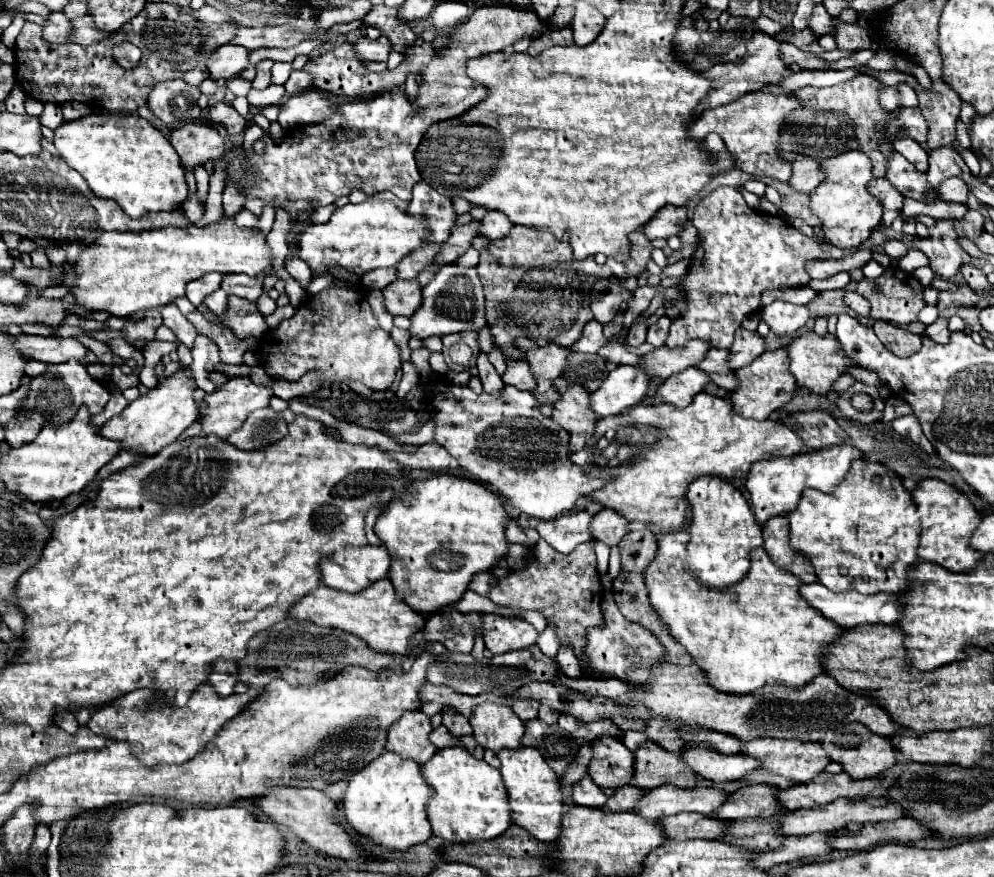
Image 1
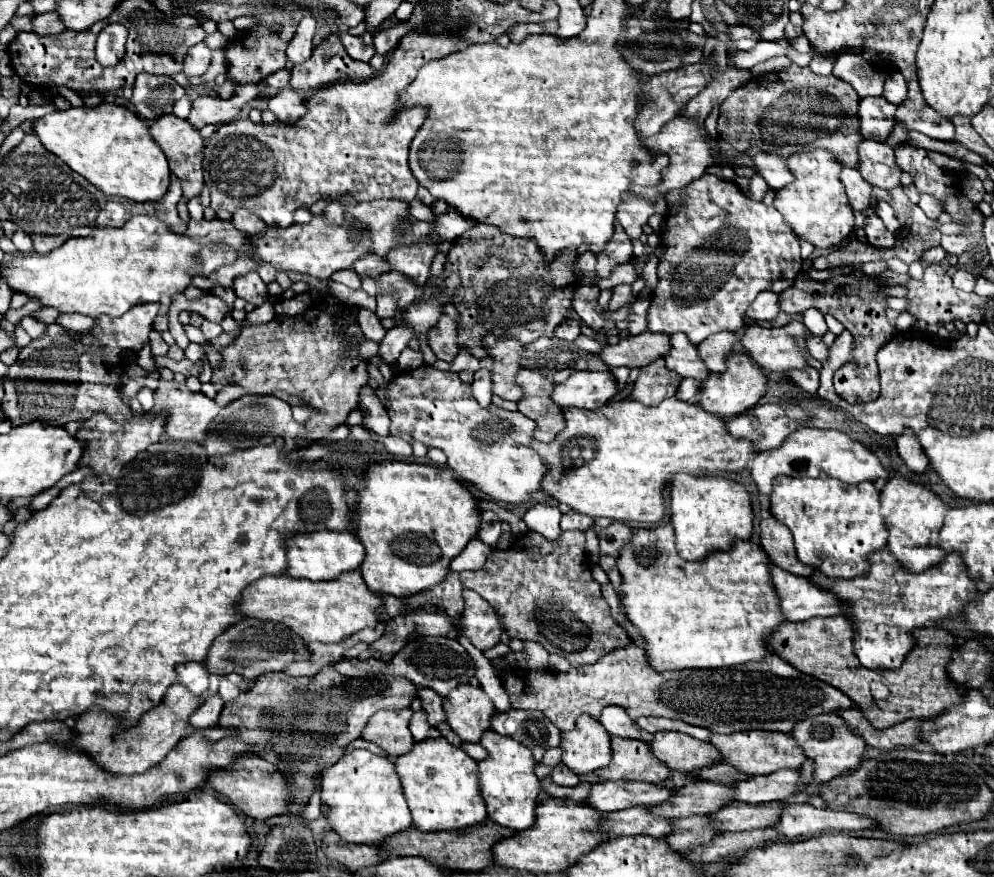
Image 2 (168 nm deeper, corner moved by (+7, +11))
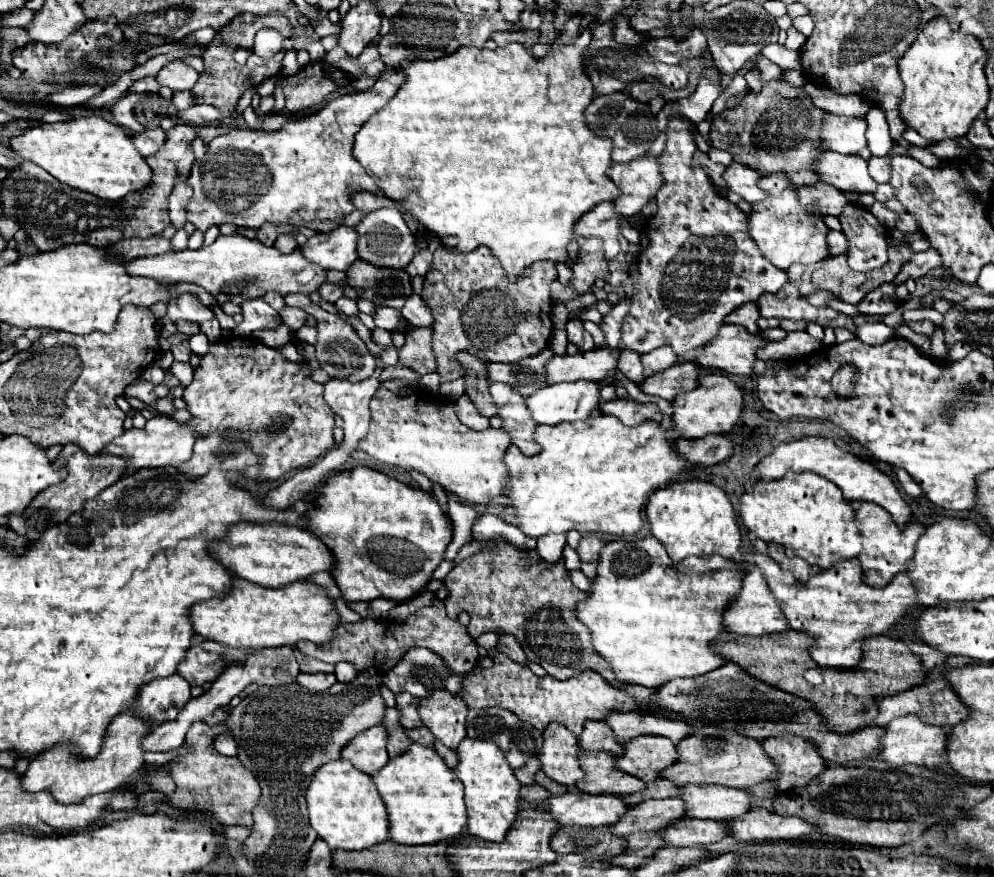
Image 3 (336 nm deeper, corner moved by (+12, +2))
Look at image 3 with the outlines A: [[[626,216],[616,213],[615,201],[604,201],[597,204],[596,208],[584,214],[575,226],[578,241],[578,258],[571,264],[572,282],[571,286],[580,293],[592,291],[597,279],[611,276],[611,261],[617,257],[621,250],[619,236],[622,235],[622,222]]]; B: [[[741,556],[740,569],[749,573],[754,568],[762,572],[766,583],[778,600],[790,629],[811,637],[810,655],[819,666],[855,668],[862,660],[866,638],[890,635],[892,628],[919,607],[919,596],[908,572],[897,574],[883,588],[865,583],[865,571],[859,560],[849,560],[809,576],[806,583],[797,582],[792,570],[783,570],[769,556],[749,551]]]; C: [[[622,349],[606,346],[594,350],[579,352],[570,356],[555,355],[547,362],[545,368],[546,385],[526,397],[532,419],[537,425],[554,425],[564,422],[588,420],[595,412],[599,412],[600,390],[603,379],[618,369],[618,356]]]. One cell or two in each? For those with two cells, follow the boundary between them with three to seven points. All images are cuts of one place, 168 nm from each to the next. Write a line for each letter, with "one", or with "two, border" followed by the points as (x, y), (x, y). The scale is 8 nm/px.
A: two, border (577, 238), (580, 236), (597, 236), (600, 238), (603, 241), (604, 255), (610, 262)
B: one
C: two, border (599, 383), (589, 379), (577, 379), (572, 382), (561, 381), (546, 385)

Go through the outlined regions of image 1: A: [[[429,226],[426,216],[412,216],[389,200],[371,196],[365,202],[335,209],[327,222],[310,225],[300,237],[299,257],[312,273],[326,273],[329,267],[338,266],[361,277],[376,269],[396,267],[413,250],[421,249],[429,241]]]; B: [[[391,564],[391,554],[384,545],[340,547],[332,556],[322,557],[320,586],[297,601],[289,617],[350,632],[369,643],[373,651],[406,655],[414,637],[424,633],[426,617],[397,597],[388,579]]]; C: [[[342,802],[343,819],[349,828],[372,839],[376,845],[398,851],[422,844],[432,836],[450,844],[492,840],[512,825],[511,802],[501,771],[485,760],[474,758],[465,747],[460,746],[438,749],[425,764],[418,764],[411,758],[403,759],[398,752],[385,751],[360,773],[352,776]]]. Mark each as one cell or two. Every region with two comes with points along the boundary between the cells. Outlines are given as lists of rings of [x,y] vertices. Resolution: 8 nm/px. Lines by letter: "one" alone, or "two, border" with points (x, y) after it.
A: one
B: two, border (387, 578), (378, 579), (356, 593), (321, 584)
C: two, border (422, 764), (422, 775), (433, 789), (433, 794), (426, 803), (426, 814), (433, 835)

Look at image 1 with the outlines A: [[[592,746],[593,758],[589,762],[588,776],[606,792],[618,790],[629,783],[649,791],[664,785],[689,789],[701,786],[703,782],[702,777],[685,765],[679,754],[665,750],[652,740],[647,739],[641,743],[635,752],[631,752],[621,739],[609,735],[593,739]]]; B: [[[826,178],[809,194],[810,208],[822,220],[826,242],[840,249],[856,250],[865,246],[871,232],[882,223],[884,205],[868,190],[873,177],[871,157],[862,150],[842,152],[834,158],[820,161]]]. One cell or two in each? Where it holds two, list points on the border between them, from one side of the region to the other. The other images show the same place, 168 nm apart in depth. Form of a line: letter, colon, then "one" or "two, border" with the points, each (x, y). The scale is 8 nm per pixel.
A: two, border (634, 752), (634, 773), (631, 782)
B: one

